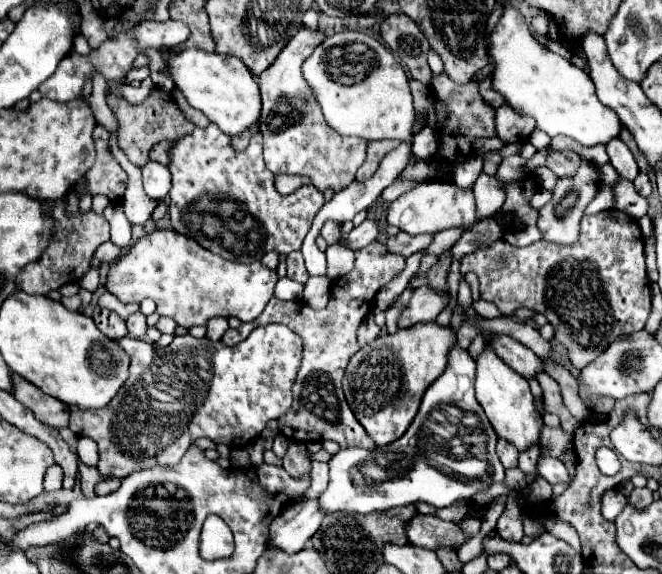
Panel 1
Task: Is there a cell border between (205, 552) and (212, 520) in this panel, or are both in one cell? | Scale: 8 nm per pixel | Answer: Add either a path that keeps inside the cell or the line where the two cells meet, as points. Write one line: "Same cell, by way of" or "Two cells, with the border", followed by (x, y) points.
Same cell, by way of (213, 536)

